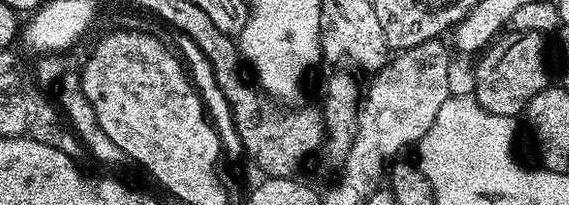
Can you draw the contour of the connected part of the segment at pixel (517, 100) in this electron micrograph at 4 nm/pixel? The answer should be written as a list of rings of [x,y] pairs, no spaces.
[[[527,30],[510,32],[491,42],[477,59],[472,97],[488,112],[496,112],[496,116],[517,119],[532,96],[551,85],[552,78],[546,71],[546,42],[547,35]]]

